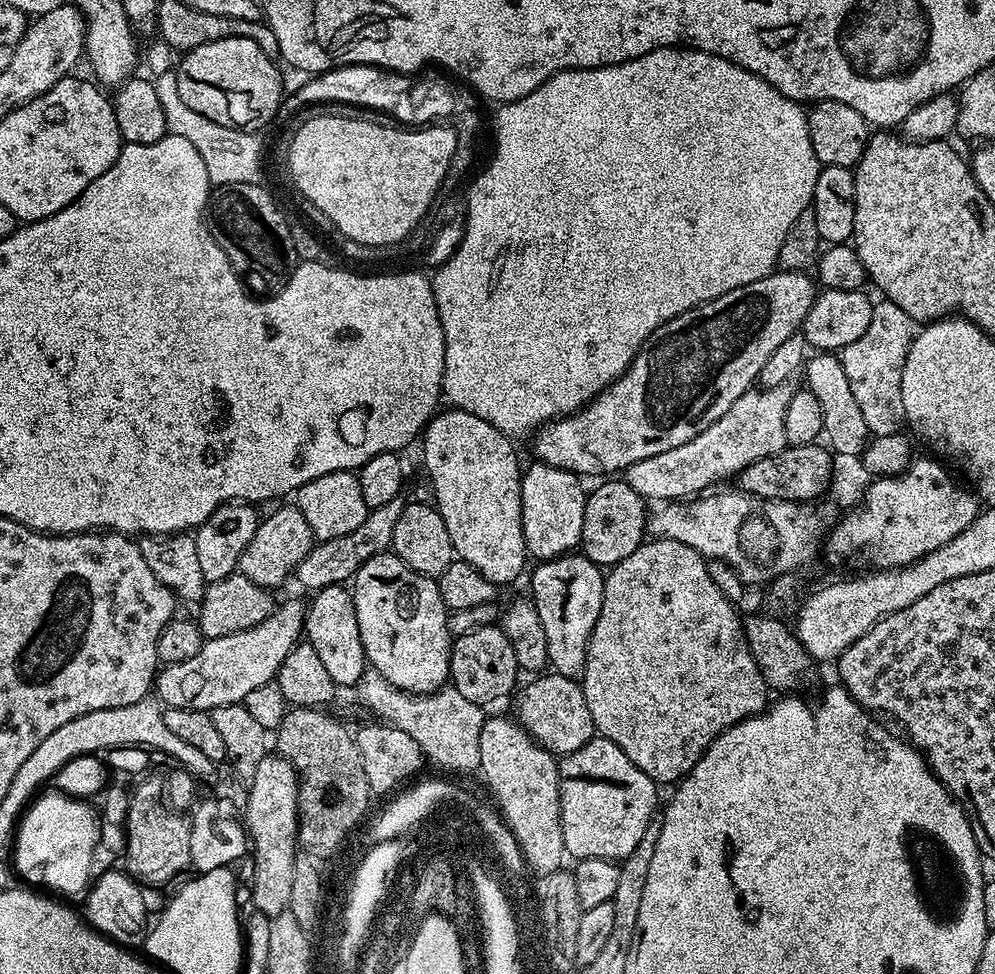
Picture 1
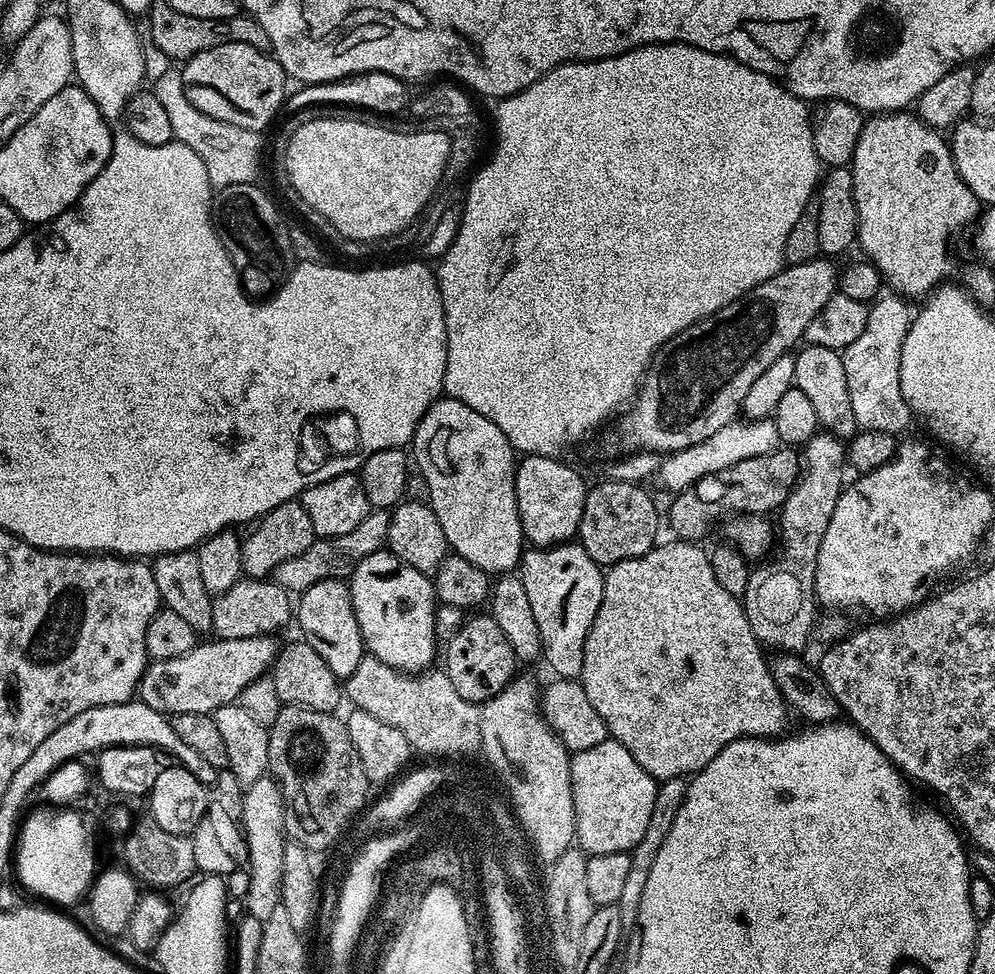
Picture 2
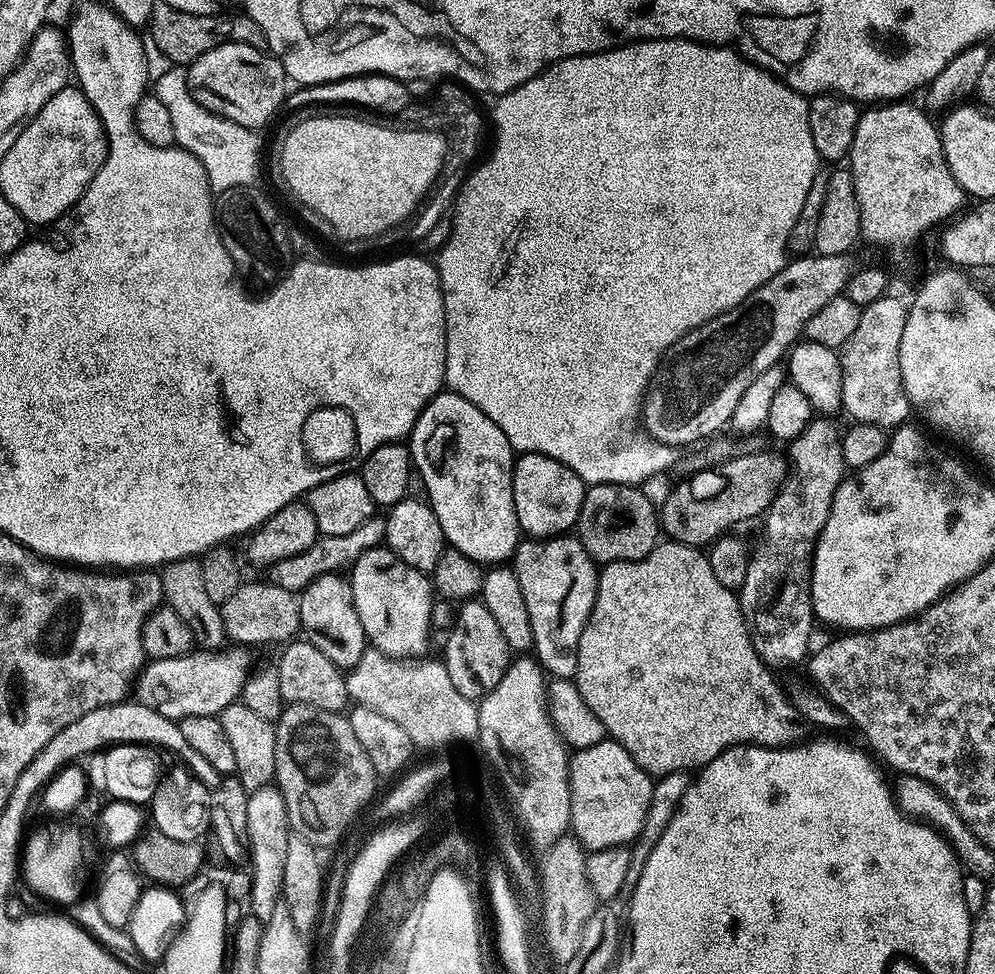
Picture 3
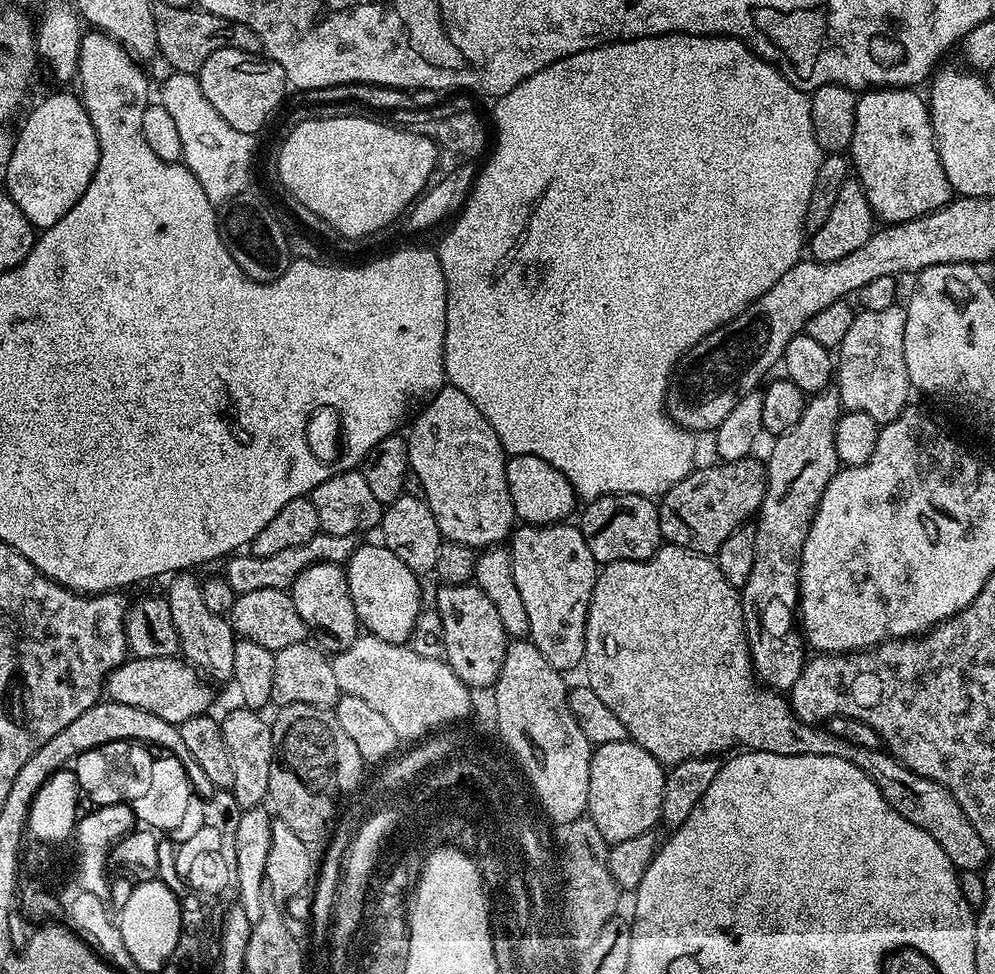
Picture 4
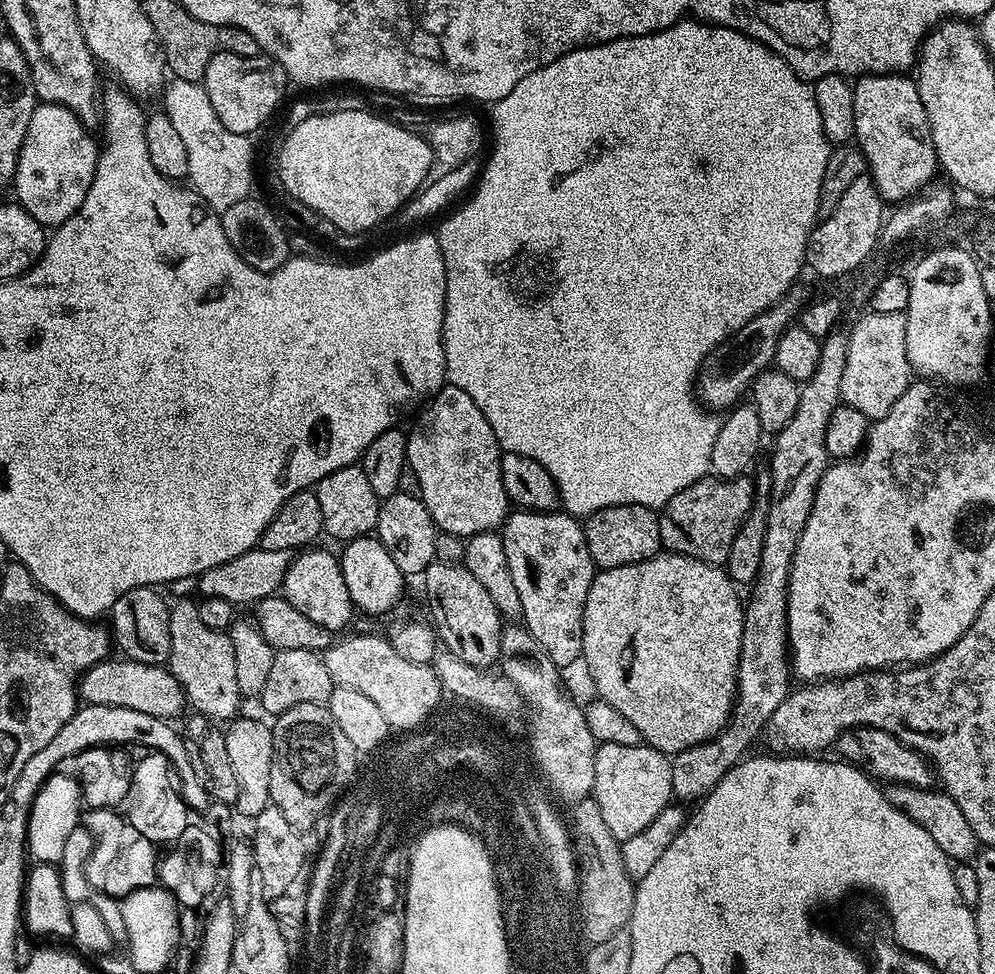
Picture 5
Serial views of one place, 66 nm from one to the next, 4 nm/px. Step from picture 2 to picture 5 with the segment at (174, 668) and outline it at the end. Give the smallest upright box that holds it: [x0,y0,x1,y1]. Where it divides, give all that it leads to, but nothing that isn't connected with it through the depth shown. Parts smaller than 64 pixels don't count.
[78,658,186,721]

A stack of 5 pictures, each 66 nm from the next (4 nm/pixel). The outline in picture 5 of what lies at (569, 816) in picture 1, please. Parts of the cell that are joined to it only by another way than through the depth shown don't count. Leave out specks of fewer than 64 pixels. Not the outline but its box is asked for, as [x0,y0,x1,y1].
[592,742,673,842]

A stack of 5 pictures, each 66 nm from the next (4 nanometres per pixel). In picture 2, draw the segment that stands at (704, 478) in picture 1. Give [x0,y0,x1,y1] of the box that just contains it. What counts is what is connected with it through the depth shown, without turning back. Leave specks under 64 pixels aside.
[658,418,779,493]

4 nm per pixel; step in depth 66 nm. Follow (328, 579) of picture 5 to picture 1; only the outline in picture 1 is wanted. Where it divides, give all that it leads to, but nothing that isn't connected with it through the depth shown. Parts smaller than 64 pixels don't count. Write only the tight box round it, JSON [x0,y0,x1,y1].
[304,584,366,689]

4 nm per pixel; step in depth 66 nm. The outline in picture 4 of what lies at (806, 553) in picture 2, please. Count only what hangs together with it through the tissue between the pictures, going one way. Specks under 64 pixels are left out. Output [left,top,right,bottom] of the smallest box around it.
[739,386,842,690]

